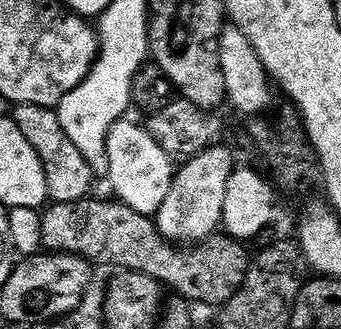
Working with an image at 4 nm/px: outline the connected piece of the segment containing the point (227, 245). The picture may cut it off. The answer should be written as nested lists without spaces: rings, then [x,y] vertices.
[[[92,198],[77,203],[52,203],[42,213],[42,247],[55,254],[81,256],[100,267],[114,268],[155,278],[172,293],[189,303],[224,307],[241,288],[251,263],[242,241],[225,234],[185,247],[161,236],[150,217],[131,210],[123,203]]]

